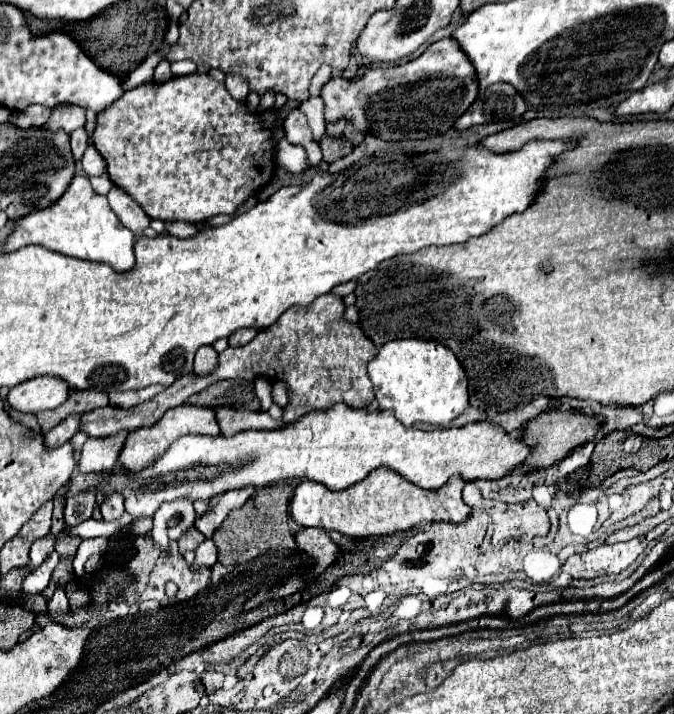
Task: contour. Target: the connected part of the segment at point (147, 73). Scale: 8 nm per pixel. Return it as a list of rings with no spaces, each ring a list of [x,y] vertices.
[[[150,54],[150,58],[146,58],[146,62],[142,66],[138,66],[138,70],[134,70],[122,84],[124,90],[130,90],[138,84],[146,84],[152,80],[152,72],[154,72],[154,66],[160,62],[160,54]]]

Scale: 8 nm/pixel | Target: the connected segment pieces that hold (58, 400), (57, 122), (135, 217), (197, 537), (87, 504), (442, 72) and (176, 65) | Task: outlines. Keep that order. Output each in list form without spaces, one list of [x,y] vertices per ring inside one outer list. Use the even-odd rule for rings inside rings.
[[[36,378],[34,382],[22,382],[20,386],[14,386],[8,392],[8,404],[22,414],[36,414],[40,410],[58,408],[62,402],[66,402],[68,390],[70,388],[66,386],[66,382],[58,382],[58,378]]]
[[[62,104],[62,106],[54,108],[54,112],[48,118],[48,122],[44,124],[44,128],[50,128],[50,130],[62,128],[64,132],[74,132],[76,128],[82,128],[84,124],[86,124],[84,108],[72,106],[72,104]]]
[[[115,185],[107,194],[107,199],[114,214],[122,220],[122,224],[130,228],[136,236],[142,236],[142,232],[150,226],[150,218],[140,208],[140,204]]]
[[[192,526],[188,532],[184,532],[182,534],[182,538],[178,540],[178,546],[180,546],[180,552],[186,556],[186,554],[190,554],[190,552],[194,552],[202,542],[204,542],[206,538]]]
[[[76,494],[72,498],[66,500],[66,510],[64,510],[64,518],[90,518],[92,510],[94,510],[94,494]]]
[[[442,38],[426,48],[422,56],[390,68],[368,68],[358,80],[330,78],[322,86],[324,120],[336,122],[346,118],[362,134],[378,136],[386,142],[424,140],[444,134],[470,108],[478,94],[478,82],[466,56]]]
[[[180,60],[180,62],[170,62],[172,68],[172,76],[186,76],[186,74],[194,74],[196,72],[196,64],[190,60]]]

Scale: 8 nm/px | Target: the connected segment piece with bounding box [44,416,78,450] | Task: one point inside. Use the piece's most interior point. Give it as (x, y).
(63, 432)

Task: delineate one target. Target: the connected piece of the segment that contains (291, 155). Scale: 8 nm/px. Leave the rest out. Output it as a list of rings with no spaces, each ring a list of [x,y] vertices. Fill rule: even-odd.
[[[282,140],[282,148],[278,146],[274,152],[276,152],[274,154],[276,168],[288,170],[292,174],[298,174],[308,166],[308,160],[306,160],[306,154],[304,154],[302,146],[294,146],[294,144]]]

